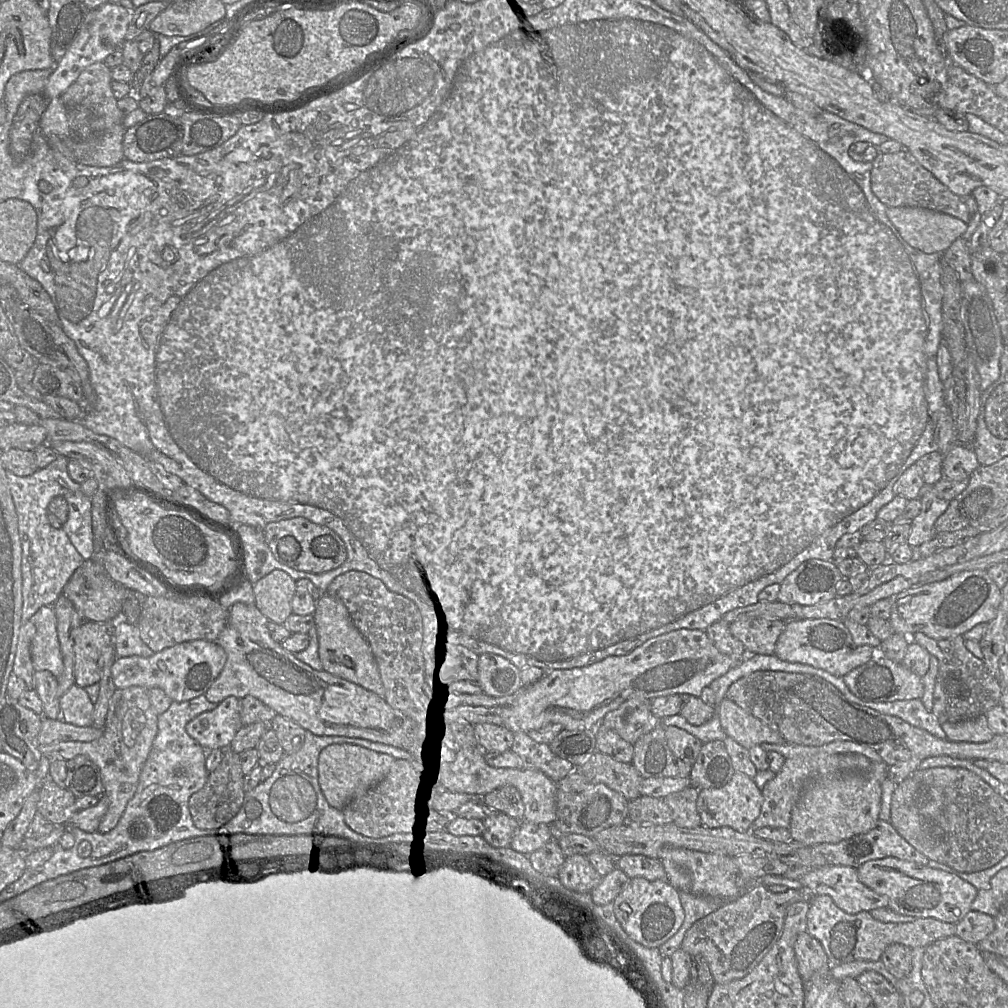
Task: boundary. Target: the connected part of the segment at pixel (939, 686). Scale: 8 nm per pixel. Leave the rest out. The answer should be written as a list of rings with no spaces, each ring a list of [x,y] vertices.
[[[917,632],[910,639],[938,659],[939,670],[934,687],[932,713],[940,725],[985,715],[988,710],[1000,704],[1000,683],[988,672],[984,662],[966,649],[962,635],[936,640]]]

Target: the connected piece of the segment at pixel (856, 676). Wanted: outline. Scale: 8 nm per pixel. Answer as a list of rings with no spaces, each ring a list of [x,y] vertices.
[[[879,654],[865,664],[852,669],[842,678],[855,696],[866,701],[892,702],[921,699],[924,693],[924,685],[920,676],[905,667],[903,663],[894,662]]]

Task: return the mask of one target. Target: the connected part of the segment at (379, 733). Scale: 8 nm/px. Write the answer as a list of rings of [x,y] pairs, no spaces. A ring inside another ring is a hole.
[[[235,603],[229,609],[228,622],[216,640],[224,649],[227,660],[219,676],[204,694],[209,702],[219,704],[230,696],[238,699],[253,696],[276,714],[294,721],[312,734],[363,738],[413,751],[412,723],[405,716],[399,715],[383,696],[324,670],[314,670],[297,660],[281,643],[272,639],[268,630],[269,621],[254,604]]]

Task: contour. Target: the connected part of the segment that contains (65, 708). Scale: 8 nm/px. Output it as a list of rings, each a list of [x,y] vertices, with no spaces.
[[[72,685],[60,698],[61,720],[77,727],[93,724],[94,704],[85,689]]]

